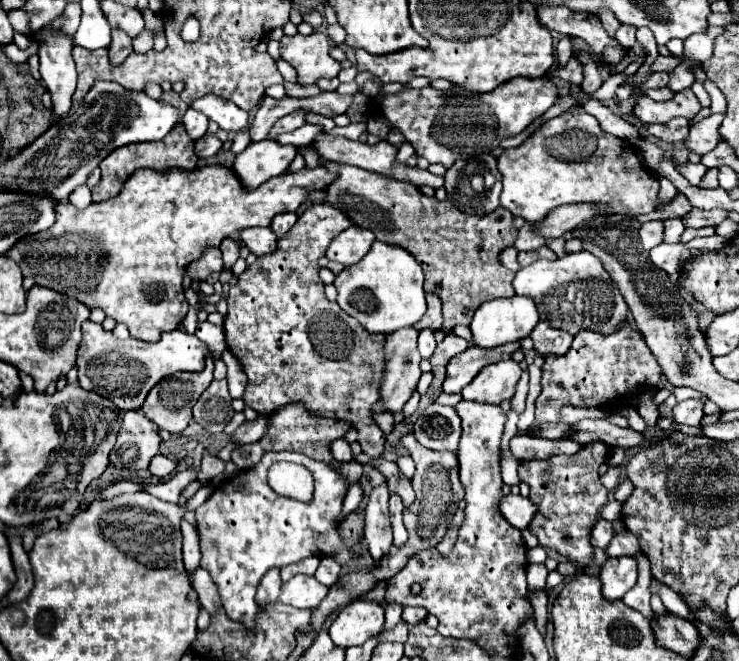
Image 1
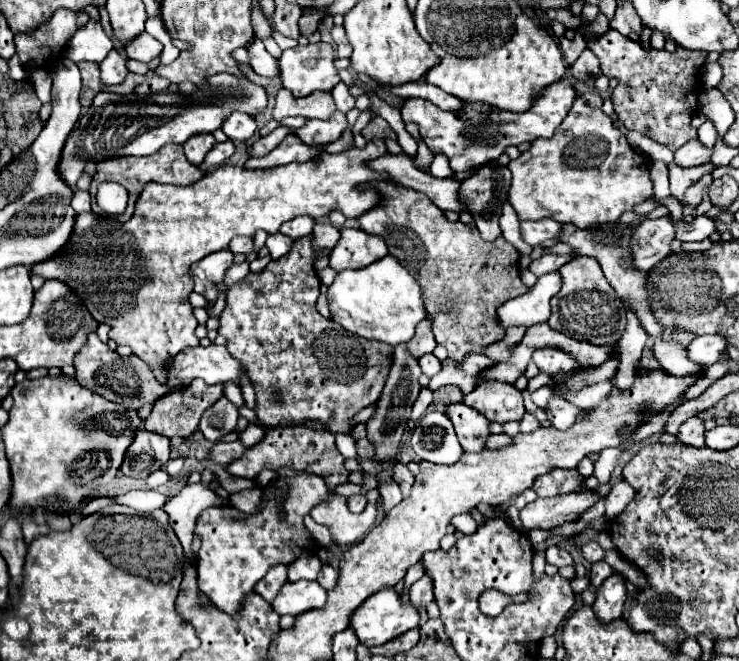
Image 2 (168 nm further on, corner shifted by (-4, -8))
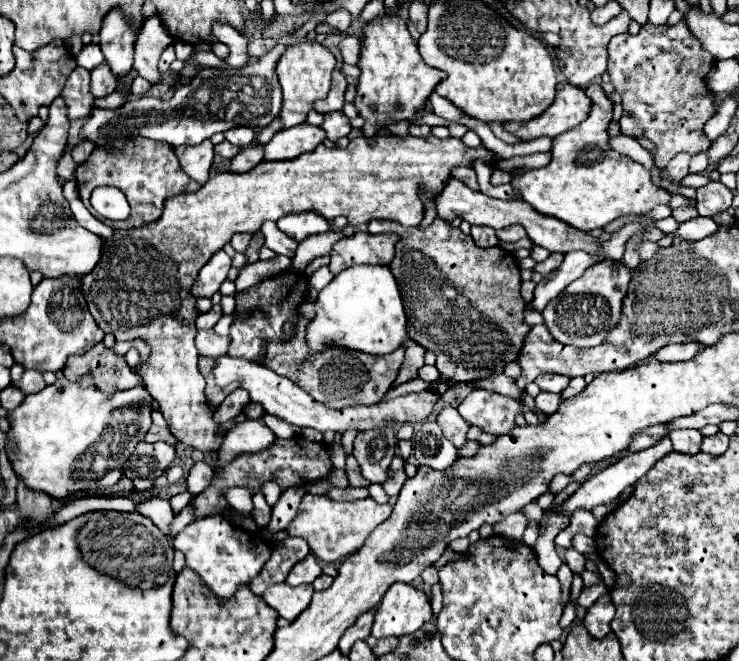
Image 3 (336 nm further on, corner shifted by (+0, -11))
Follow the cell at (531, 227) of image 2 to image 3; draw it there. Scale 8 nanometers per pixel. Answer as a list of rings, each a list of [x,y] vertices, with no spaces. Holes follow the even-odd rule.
[[[510,226],[510,228],[504,228],[504,230],[496,230],[496,236],[502,242],[516,242],[516,240],[526,236],[526,230],[522,226]]]

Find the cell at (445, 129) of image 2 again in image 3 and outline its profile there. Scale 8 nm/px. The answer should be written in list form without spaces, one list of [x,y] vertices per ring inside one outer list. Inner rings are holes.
[[[560,82],[556,90],[556,100],[546,112],[530,122],[506,122],[504,130],[514,134],[518,140],[534,140],[540,136],[558,136],[580,122],[590,114],[592,100],[578,86]]]

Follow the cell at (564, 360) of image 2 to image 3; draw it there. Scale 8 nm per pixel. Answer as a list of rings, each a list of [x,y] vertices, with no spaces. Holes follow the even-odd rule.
[[[542,374],[538,376],[538,380],[534,380],[542,392],[562,392],[570,378],[568,376],[560,376],[560,374]]]

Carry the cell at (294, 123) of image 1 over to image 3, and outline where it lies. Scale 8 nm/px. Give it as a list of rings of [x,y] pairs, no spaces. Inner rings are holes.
[[[252,144],[250,148],[242,148],[230,162],[230,172],[236,172],[236,174],[242,174],[242,172],[248,172],[250,168],[254,168],[258,162],[262,162],[264,158],[264,150],[262,146],[256,146]]]

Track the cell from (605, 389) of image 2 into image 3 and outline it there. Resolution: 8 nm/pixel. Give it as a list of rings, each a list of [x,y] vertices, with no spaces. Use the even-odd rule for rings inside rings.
[[[572,378],[570,384],[568,384],[568,388],[562,392],[562,398],[570,398],[570,396],[580,394],[584,390],[584,386],[586,386],[586,380],[584,378]]]

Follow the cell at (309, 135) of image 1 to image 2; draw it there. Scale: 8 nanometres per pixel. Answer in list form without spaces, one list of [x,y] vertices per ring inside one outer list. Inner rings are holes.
[[[336,111],[332,115],[332,121],[310,119],[302,129],[296,129],[294,135],[298,139],[302,139],[302,143],[306,143],[310,147],[322,147],[322,145],[328,145],[328,143],[336,141],[346,127],[348,127],[346,115]]]

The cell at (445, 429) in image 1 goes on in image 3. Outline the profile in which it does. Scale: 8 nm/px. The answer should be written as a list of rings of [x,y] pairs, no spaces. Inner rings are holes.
[[[424,422],[422,428],[414,432],[412,450],[418,464],[434,470],[446,470],[458,458],[458,450],[444,438],[436,422]]]

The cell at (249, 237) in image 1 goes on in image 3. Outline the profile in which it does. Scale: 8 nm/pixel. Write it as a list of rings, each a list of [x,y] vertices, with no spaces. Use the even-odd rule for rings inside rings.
[[[276,222],[270,224],[262,224],[262,234],[266,238],[266,246],[270,250],[274,250],[276,254],[284,254],[288,258],[294,258],[298,244],[294,240],[290,240],[290,236],[284,236],[280,232],[280,228],[276,226]]]

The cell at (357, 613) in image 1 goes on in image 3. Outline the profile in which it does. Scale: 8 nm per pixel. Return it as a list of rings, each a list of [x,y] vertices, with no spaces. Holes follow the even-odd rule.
[[[394,584],[394,588],[390,586],[380,606],[376,608],[372,636],[374,638],[406,636],[432,620],[434,612],[430,596],[424,590],[418,590],[410,584]]]

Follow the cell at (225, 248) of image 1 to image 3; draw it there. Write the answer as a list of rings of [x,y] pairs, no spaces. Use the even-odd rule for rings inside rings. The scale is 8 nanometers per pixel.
[[[234,234],[232,240],[230,240],[230,244],[232,244],[232,248],[236,252],[246,252],[250,240],[252,240],[252,234]]]

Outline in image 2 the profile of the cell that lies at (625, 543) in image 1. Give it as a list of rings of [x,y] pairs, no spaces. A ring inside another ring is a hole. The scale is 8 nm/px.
[[[598,561],[598,563],[594,563],[592,565],[592,583],[598,587],[606,577],[610,577],[614,573],[614,569],[606,563],[606,561]]]

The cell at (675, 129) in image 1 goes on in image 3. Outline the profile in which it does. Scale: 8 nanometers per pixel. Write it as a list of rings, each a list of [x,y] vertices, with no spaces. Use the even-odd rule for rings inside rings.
[[[680,20],[678,24],[670,26],[654,26],[646,22],[636,36],[632,34],[618,34],[608,44],[610,60],[608,60],[608,72],[612,78],[612,84],[616,92],[622,96],[622,118],[620,128],[624,136],[644,136],[656,146],[654,162],[660,170],[666,168],[666,164],[680,152],[688,152],[690,156],[696,156],[698,152],[704,152],[710,148],[710,138],[704,134],[706,120],[716,112],[716,96],[708,90],[704,78],[712,68],[714,56],[690,36],[690,28],[686,28],[686,22]]]

